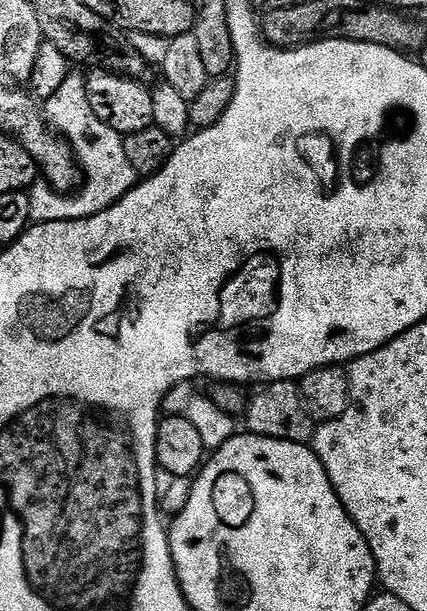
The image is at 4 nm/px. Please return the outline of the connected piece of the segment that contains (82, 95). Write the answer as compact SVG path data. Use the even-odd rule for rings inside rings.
M69 75L54 95L44 102L43 113L48 124L57 127L56 132L72 146L75 153L77 148L78 158L79 156L93 158L86 163L85 169L83 165L83 184L76 190L77 197L71 198L70 201L49 202L48 188L45 188L46 190L34 188L29 193L29 212L34 222L74 221L90 217L99 211L110 209L121 196L133 188L139 174L133 170L127 159L122 134L116 133L111 126L104 125L94 115L93 109L89 106L89 91L84 76Z

